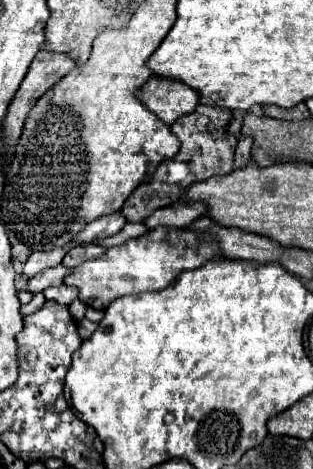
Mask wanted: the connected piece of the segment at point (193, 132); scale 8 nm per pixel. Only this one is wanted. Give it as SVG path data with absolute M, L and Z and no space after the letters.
M198 105L192 115L180 117L174 125L172 131L180 139L182 147L174 159L188 163L190 177L188 181L206 181L216 175L226 175L232 171L232 161L234 161L234 149L236 149L236 137L228 131L228 125L232 121L232 111L230 109L220 109L220 107L208 107L208 105Z

